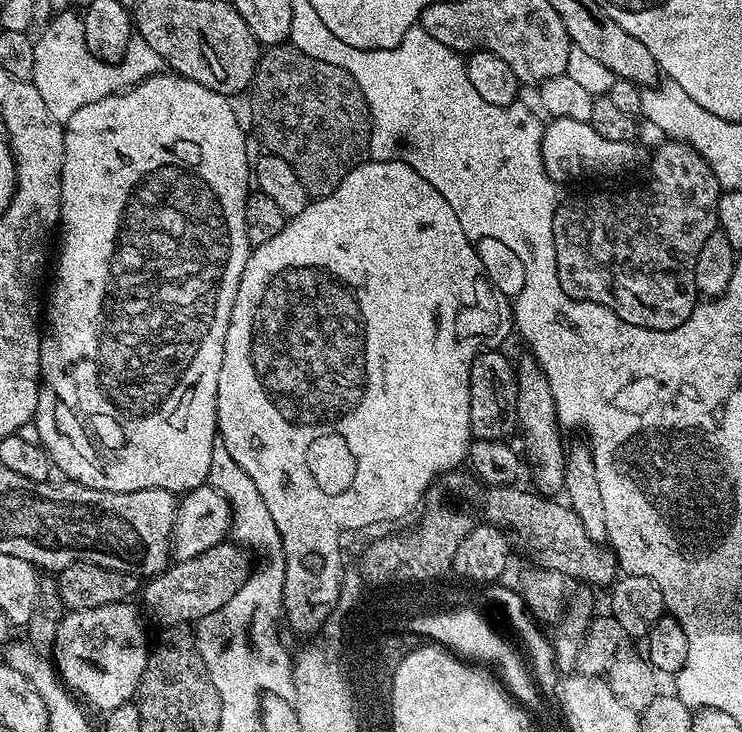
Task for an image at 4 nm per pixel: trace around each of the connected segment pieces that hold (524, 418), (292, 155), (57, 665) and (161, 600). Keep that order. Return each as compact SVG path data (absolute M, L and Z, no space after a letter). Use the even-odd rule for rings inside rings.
M525 354L514 364L516 374L516 389L518 398L516 399L516 423L518 432L524 435L523 451L532 455L532 460L536 463L536 484L545 497L552 498L557 494L563 493L565 465L566 465L566 443L560 435L560 419L556 416L556 407L554 406L554 394L550 394L550 382L546 382L546 374L541 370L540 365L536 363L536 357L531 354Z
M290 42L269 47L252 79L252 120L271 155L290 162L311 197L333 192L346 174L365 159L372 137L372 115L356 77L342 66L302 54Z
M121 602L68 610L58 626L54 668L59 679L69 689L72 687L86 703L101 708L104 714L137 695L140 679L146 670L150 647L144 633L145 617L137 608L132 602Z
M225 542L216 544L210 550L189 560L169 563L163 572L151 577L143 585L143 607L146 612L148 607L147 615L152 615L160 624L176 626L179 625L176 624L179 620L195 622L217 612L222 606L226 606L226 602L230 602L230 598L234 598L234 594L238 594L240 587L248 581L250 567L248 568L247 554L249 555L241 545Z

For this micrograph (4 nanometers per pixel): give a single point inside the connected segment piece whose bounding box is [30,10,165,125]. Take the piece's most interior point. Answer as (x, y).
(68, 77)

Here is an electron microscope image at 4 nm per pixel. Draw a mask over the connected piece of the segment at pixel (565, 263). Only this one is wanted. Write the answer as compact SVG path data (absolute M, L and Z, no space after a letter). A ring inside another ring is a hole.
M671 138L663 141L652 152L652 161L648 164L648 177L645 178L644 184L637 188L632 188L623 196L620 192L592 192L589 196L576 196L573 200L557 203L556 213L554 214L554 254L556 255L556 277L566 290L566 294L575 300L585 300L594 302L598 306L606 306L622 318L624 324L633 324L642 326L650 330L674 330L690 318L690 314L696 308L698 303L698 293L696 283L694 282L694 266L698 262L698 253L702 251L702 245L705 244L706 238L710 238L712 232L717 231L716 211L722 186L714 174L714 170L706 161L704 155L693 148L691 144L684 144L680 140Z

